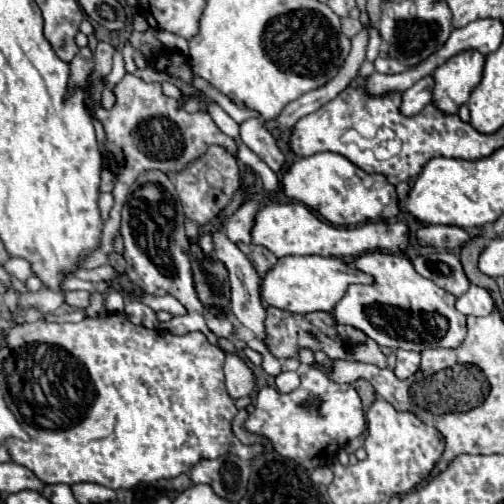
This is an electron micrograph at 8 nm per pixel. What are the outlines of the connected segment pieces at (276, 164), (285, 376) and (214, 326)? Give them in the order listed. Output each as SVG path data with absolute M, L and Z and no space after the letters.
M251 118L251 120L243 122L243 124L241 124L241 140L243 140L259 158L263 158L273 172L279 172L279 170L281 170L285 158L283 158L283 154L279 152L277 144L275 144L275 138L269 134L269 130L265 130L265 128L261 126L261 120Z
M281 372L277 378L275 378L275 384L277 384L277 390L287 394L291 390L295 390L299 386L299 374L297 372Z
M207 318L207 326L217 338L231 338L233 336L233 324L227 318Z

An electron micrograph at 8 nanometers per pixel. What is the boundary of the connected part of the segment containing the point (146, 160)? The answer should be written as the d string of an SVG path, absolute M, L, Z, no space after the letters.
M125 74L125 78L117 84L115 88L115 94L117 94L117 102L111 110L103 110L101 104L99 104L99 98L101 98L101 84L99 82L97 86L93 86L89 90L89 96L95 98L95 116L103 122L105 126L105 134L109 138L109 150L113 150L113 156L117 160L117 174L115 174L116 182L113 188L113 210L119 210L119 228L121 222L121 210L127 202L127 190L129 186L135 182L137 174L145 172L147 168L157 168L165 174L173 174L177 170L183 170L189 162L193 162L193 158L199 158L207 146L211 144L219 144L219 146L225 146L231 154L237 152L237 146L235 142L225 136L217 126L215 122L211 120L209 112L207 110L199 110L195 114L187 114L183 108L179 108L179 102L175 98L167 98L163 92L161 92L161 84L149 84L149 82L143 82L141 78L135 78L131 74Z

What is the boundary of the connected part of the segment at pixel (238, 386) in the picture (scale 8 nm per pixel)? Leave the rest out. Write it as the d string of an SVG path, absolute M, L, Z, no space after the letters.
M227 352L227 364L225 364L225 386L229 396L243 398L249 396L255 390L255 374L247 360L243 360L239 354Z

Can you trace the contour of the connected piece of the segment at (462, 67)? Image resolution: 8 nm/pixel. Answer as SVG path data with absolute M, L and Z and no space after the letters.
M463 50L451 56L445 64L433 72L435 90L433 102L447 114L455 114L461 104L467 102L471 90L477 86L483 74L485 56L479 50Z

